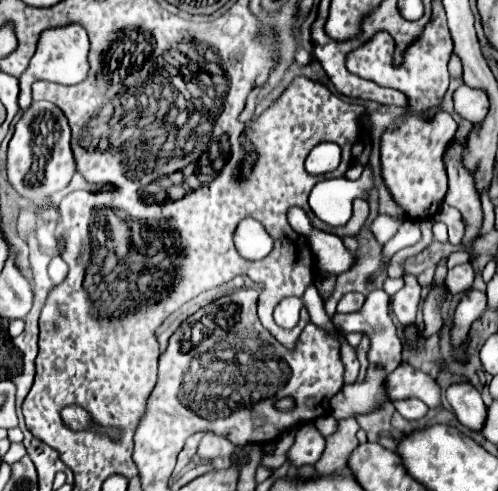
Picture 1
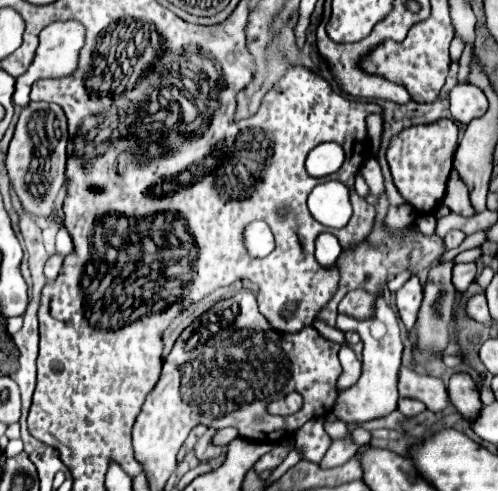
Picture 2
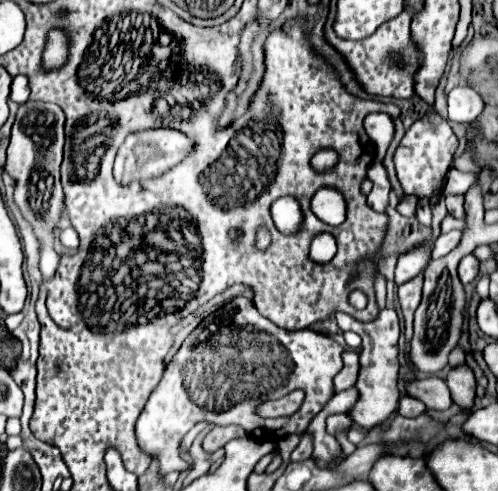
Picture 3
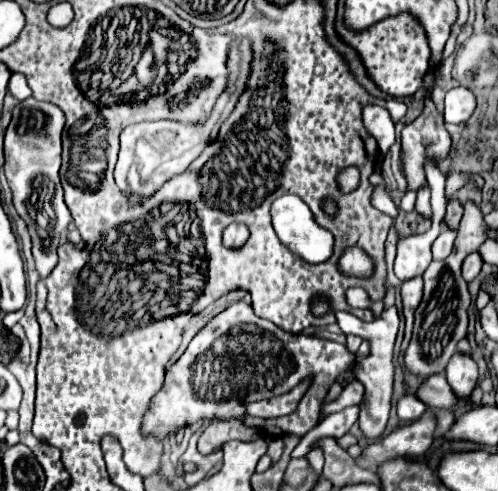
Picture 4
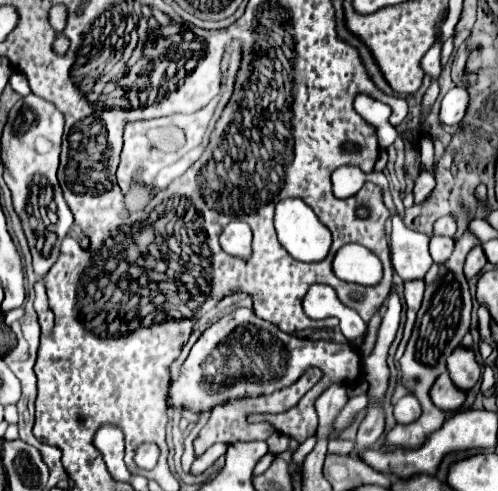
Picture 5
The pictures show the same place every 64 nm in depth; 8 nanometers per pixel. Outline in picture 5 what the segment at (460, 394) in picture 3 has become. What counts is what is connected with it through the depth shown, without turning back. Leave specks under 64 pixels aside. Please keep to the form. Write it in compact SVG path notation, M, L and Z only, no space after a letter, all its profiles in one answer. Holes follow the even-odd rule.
M456 348L448 358L448 374L456 388L468 392L480 380L480 366L470 348Z

